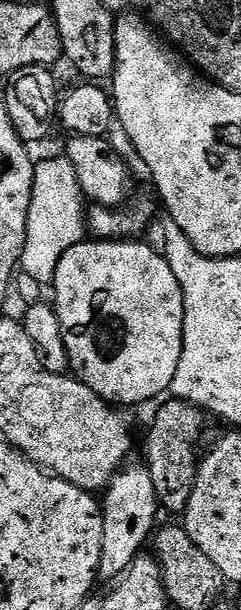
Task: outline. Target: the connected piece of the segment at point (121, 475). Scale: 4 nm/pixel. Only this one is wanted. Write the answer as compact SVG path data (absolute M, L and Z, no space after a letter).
M128 464L119 470L101 497L103 534L101 535L101 563L99 577L114 582L136 557L144 552L143 544L152 540L156 532L155 516L161 513L159 498L155 496L151 471L146 464Z

